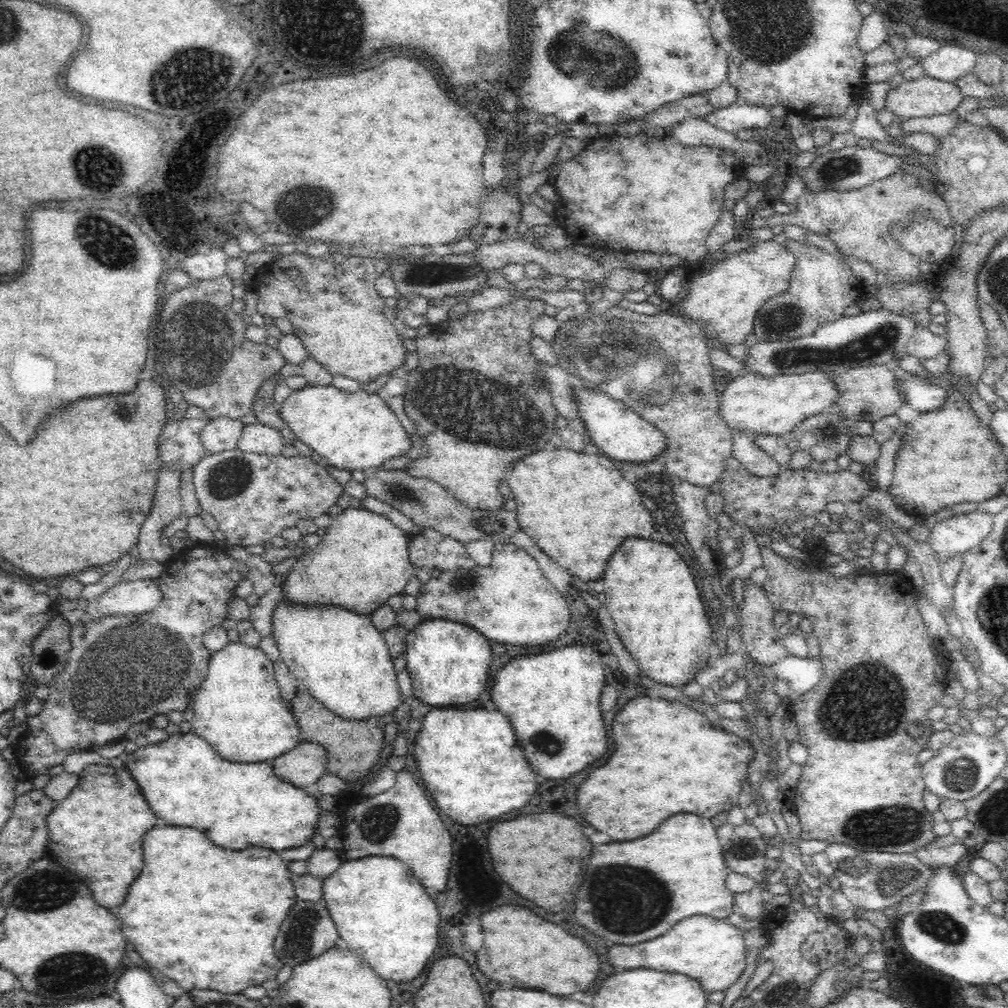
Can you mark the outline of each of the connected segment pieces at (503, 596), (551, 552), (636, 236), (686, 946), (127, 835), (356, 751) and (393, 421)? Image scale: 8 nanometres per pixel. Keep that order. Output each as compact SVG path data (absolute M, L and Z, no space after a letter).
M428 527L411 536L409 559L416 567L426 566L431 574L416 596L415 610L424 619L444 618L474 626L486 638L504 644L540 646L556 640L570 624L566 598L558 594L526 551L510 541L494 545L492 564L478 566L469 557L465 544L455 538Z
M551 448L538 450L520 460L507 471L508 486L513 492L516 502L516 518L521 530L558 564L562 565L569 573L576 577L582 584L590 580L600 580L604 576L606 564L616 548L630 537L650 539L654 527L652 513L642 502L642 493L636 484L626 481L622 472L616 467L614 459L601 454L590 454L584 450L576 451L568 448Z
M661 127L656 130L643 129L642 134L630 136L630 138L616 136L616 133L614 133L614 136L596 138L588 146L585 146L578 156L574 156L574 158L570 158L565 162L560 162L560 164L551 168L548 182L554 186L559 198L559 202L555 205L555 218L561 227L568 231L568 235L576 244L585 244L598 249L605 248L614 251L668 253L678 256L683 260L683 263L692 266L702 261L707 254L707 236L710 234L710 230L716 226L716 222L718 222L718 218L722 216L722 210L724 210L724 188L730 182L734 182L736 178L739 178L743 174L745 167L742 158L733 151L711 146L682 145L674 137L672 127Z
M694 915L684 918L672 932L662 934L658 940L640 942L638 948L612 946L608 950L610 964L618 968L636 968L648 966L652 970L685 974L697 980L709 994L716 990L726 991L740 978L746 968L746 945L743 931L728 920L711 916Z
M90 764L79 774L79 782L64 800L56 804L46 819L46 827L50 831L48 856L58 860L62 866L72 870L88 884L100 906L112 908L120 906L126 900L128 886L140 876L144 860L142 860L142 836L156 826L156 816L146 804L145 796L126 769L114 766Z
M298 688L291 700L291 711L301 730L303 741L318 743L328 756L327 773L338 776L346 783L366 780L377 765L385 746L384 723L379 717L348 720L328 710L307 689Z
M309 384L302 389L292 392L279 406L278 413L295 436L326 458L328 464L349 471L372 471L386 460L406 455L412 448L409 431L404 430L384 395L346 392L332 384Z

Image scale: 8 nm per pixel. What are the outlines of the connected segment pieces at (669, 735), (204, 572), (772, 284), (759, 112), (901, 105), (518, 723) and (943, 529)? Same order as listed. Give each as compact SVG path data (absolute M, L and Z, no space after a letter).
M640 696L640 698L630 700L630 702L616 714L612 728L614 728L614 734L620 736L620 738L622 738L622 728L642 728L642 730L640 730L640 734L638 734L638 730L632 732L632 736L636 736L636 738L624 738L624 742L616 746L616 750L614 750L614 754L608 758L608 762L606 762L602 768L596 768L596 770L582 782L582 786L578 788L578 796L576 796L580 814L582 814L596 830L606 832L612 840L622 840L622 838L626 838L626 840L644 838L644 836L648 836L650 832L654 832L666 818L670 818L672 814L678 814L678 812L698 812L700 816L710 819L718 814L722 814L722 812L729 812L738 805L740 792L742 792L742 782L747 779L750 761L755 758L755 749L749 742L742 740L740 736L724 729L712 727L712 722L708 721L707 715L704 715L701 710L696 711L688 705L676 700L668 702L662 698L660 698L660 700L650 700L650 698L646 698L646 696Z
M215 546L212 554L206 556L206 558L196 558L196 560L186 559L185 562L172 562L164 574L158 577L158 585L160 585L160 591L162 591L162 602L158 608L154 608L152 612L142 614L141 616L135 616L133 614L122 615L114 614L113 617L102 617L100 621L85 622L84 626L76 625L71 628L70 633L70 654L67 658L66 664L60 672L57 672L51 679L49 686L49 695L45 701L43 701L43 707L38 714L34 716L27 716L27 730L28 736L18 742L18 750L16 750L16 756L20 761L24 762L25 770L30 774L46 775L51 768L58 765L62 765L68 754L74 752L88 750L94 746L104 746L111 742L116 742L125 738L128 728L134 723L144 722L157 714L168 714L172 710L178 710L178 712L184 712L191 701L193 700L194 692L199 688L202 680L206 678L206 672L209 666L209 660L212 656L204 644L202 643L202 636L208 632L214 626L220 626L222 621L226 619L228 610L228 603L235 598L234 590L238 586L240 580L244 580L248 576L248 567L246 567L246 561L240 561L238 558L226 555L226 550L221 546Z
M758 241L731 258L708 265L705 271L691 274L685 281L682 312L693 326L704 325L702 334L709 343L729 345L743 343L753 332L754 320L760 308L774 296L784 293L797 266L797 257L790 249L776 241Z
M740 101L717 108L702 119L714 127L737 135L737 132L741 130L765 128L770 124L772 115L770 115L769 107Z
M923 75L911 82L902 81L898 88L888 91L884 100L884 109L892 111L902 121L905 121L925 116L949 114L952 110L956 111L962 100L962 91L956 82L943 82Z
M566 646L530 658L512 658L504 668L498 670L492 686L492 700L496 704L496 710L510 720L518 744L536 774L548 780L566 780L606 754L608 736L600 710L600 694L606 686L604 667L604 663L590 646Z
M975 510L937 522L931 529L928 544L932 546L938 562L964 554L980 544L992 530L992 516L992 513Z

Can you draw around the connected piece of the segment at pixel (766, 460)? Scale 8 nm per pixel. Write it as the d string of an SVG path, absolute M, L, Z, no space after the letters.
M732 429L733 455L753 476L778 476L782 467L753 443L752 435L740 429Z

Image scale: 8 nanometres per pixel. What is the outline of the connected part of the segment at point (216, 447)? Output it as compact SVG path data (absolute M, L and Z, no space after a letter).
M218 417L208 421L200 432L200 440L207 453L219 453L237 448L237 440L242 434L244 423L240 419Z

